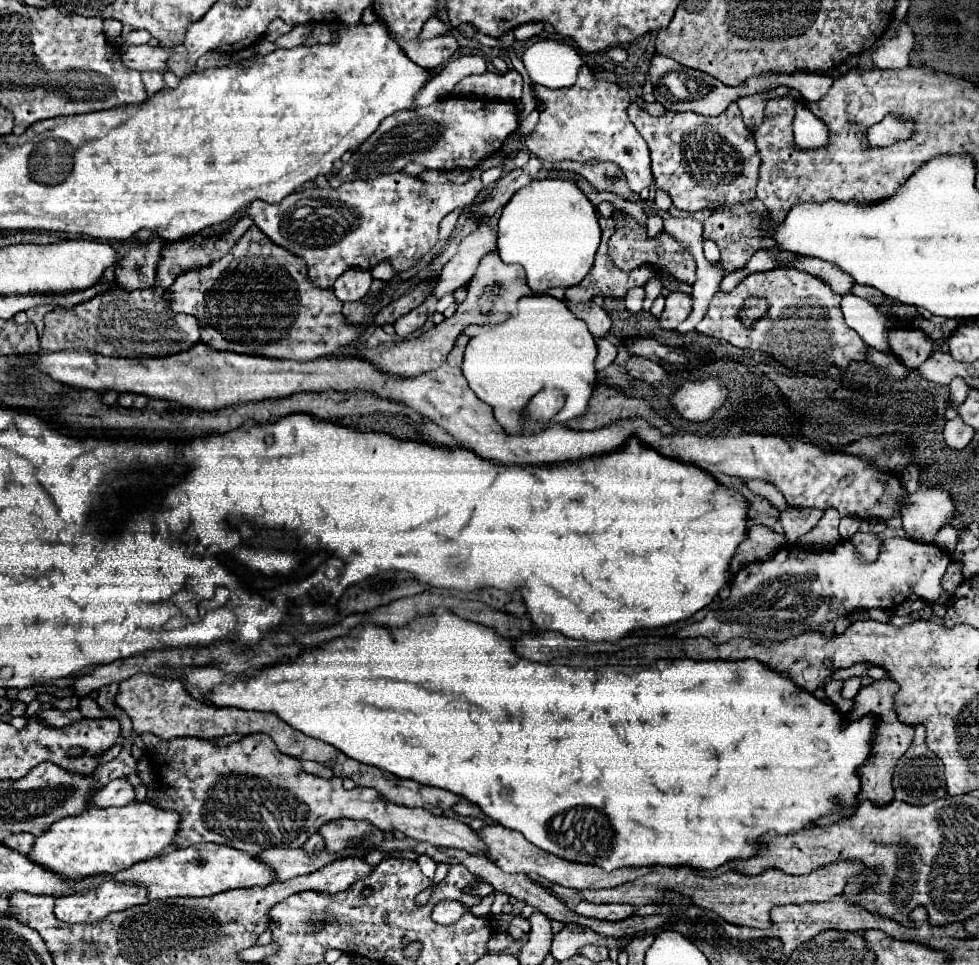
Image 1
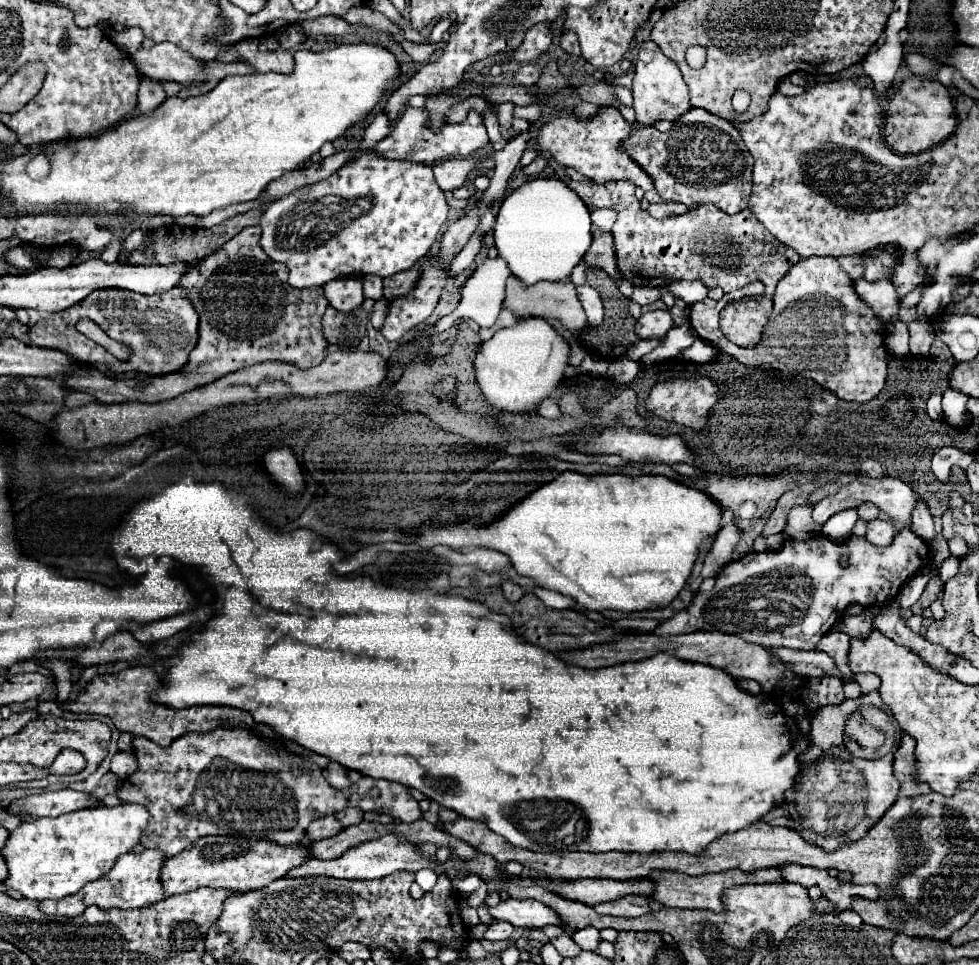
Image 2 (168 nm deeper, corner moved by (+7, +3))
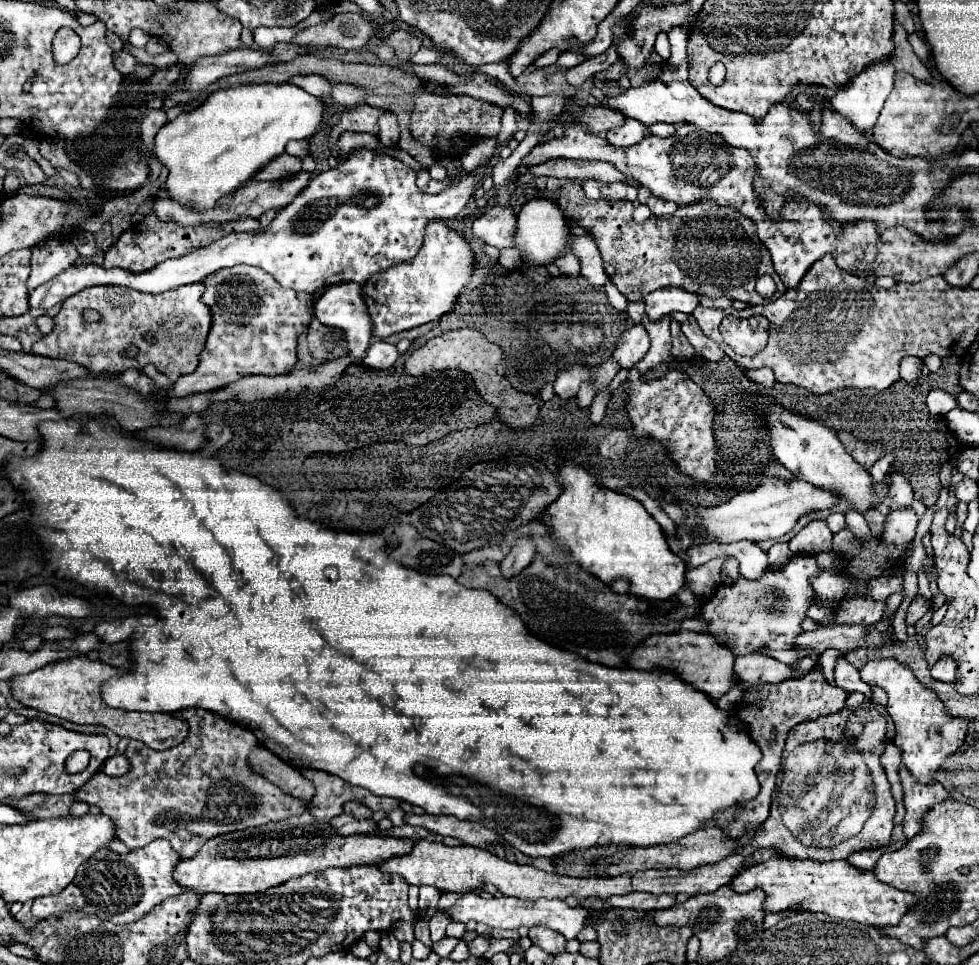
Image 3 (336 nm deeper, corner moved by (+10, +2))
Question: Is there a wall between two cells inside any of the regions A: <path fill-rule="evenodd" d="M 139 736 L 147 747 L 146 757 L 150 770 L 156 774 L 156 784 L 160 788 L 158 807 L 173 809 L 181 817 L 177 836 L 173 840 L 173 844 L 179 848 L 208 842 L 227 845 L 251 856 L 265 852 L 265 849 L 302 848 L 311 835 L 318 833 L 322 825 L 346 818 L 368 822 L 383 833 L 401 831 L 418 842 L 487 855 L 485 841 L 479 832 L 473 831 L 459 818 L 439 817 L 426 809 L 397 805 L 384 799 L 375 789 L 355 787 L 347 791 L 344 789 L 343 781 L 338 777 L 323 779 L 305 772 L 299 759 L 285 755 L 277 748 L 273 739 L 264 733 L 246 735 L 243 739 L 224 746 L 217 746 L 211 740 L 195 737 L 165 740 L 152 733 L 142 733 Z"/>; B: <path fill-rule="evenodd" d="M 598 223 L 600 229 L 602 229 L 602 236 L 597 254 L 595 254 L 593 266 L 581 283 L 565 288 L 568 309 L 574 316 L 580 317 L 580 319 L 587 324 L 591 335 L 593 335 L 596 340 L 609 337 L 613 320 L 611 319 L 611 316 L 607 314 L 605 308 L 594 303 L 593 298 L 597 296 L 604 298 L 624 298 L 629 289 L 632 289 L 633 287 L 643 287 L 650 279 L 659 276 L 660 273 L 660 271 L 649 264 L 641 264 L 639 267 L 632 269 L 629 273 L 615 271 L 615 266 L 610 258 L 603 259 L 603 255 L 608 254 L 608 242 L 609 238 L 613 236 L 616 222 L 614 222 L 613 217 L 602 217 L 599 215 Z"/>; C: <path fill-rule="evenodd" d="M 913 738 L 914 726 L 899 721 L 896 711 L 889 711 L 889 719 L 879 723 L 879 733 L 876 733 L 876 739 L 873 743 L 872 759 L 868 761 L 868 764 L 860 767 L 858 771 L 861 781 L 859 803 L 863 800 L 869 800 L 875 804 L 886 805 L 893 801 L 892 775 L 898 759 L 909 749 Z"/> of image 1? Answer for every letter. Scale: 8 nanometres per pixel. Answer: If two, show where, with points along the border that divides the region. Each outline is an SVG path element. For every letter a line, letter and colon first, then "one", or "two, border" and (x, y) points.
A: one
B: two, border (592, 301), (578, 304), (573, 304), (570, 301), (567, 302)
C: one

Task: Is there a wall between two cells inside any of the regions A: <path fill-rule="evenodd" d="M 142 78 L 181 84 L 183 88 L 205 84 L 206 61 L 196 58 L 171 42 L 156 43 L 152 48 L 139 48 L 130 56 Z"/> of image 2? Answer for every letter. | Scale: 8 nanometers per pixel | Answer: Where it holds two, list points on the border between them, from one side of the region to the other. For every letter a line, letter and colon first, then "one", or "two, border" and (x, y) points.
A: one

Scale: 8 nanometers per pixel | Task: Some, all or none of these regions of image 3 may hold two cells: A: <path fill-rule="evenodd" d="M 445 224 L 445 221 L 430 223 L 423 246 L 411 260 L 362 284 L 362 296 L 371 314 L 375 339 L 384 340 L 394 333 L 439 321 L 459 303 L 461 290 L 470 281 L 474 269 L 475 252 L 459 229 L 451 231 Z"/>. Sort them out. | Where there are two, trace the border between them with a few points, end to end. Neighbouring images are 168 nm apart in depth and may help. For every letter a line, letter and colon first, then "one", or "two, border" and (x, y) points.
A: one

